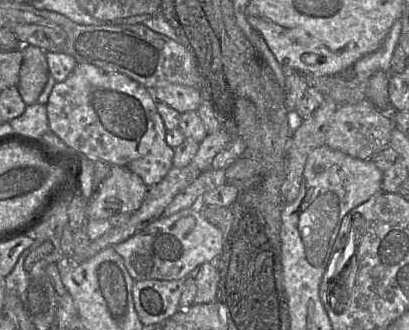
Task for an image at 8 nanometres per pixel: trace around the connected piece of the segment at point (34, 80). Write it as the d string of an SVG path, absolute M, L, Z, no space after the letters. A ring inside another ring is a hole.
M21 45L23 61L19 71L18 91L26 105L35 104L48 78L46 52L33 45Z

